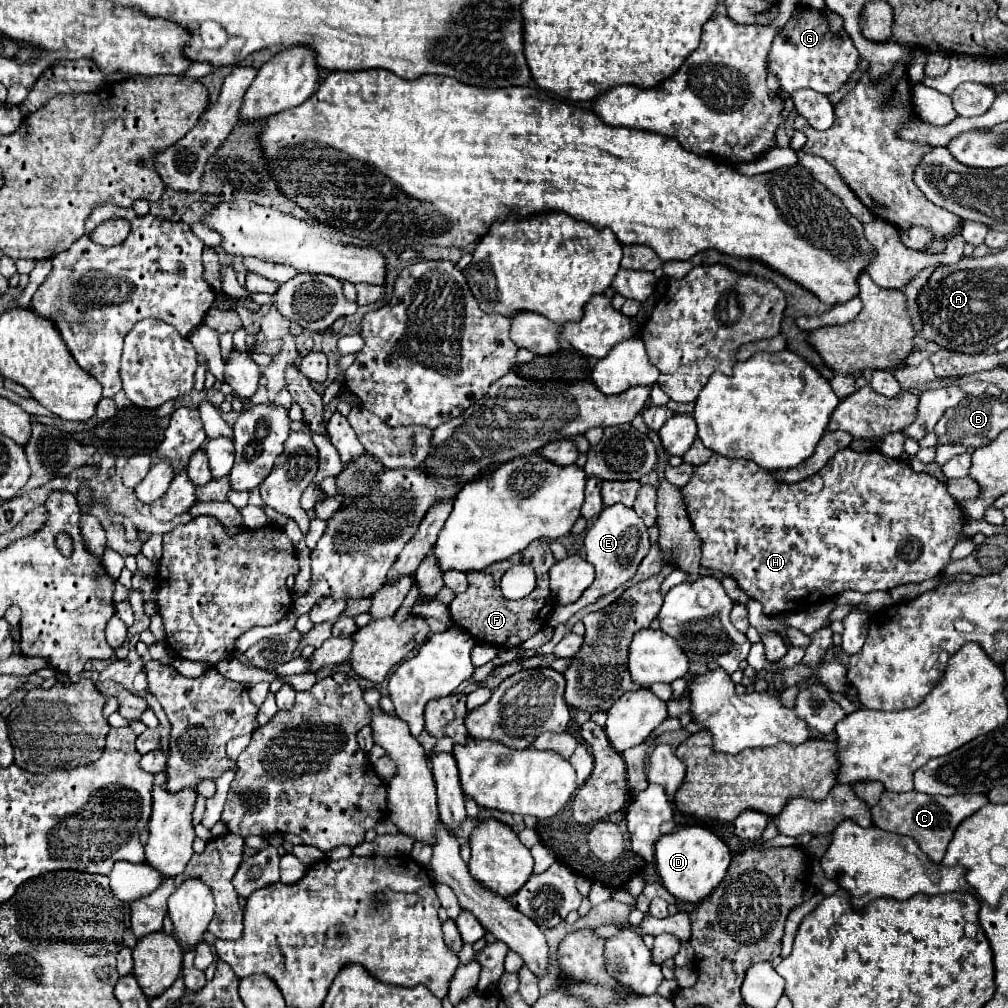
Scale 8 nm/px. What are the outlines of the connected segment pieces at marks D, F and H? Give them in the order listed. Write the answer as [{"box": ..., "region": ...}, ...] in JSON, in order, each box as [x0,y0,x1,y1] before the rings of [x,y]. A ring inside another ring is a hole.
[{"box":[656,825,732,903],"region":[[[686,825],[674,833],[660,835],[656,843],[658,875],[666,891],[670,891],[678,901],[698,903],[708,897],[712,889],[718,887],[718,883],[726,877],[730,859],[732,855],[728,845],[702,825]]]},{"box":[448,539,556,647],"region":[[[538,539],[538,543],[530,543],[530,547],[522,551],[522,555],[514,555],[514,559],[506,559],[506,563],[494,563],[494,567],[486,567],[486,571],[466,571],[468,589],[464,593],[458,593],[448,607],[454,623],[466,629],[468,633],[472,633],[482,643],[492,643],[498,647],[522,645],[528,637],[532,637],[538,629],[542,629],[548,623],[550,613],[556,607],[554,599],[550,599],[550,585],[548,585],[550,581],[548,571],[554,565],[554,561],[556,559],[552,557],[548,543],[544,539]],[[518,563],[526,563],[534,567],[536,587],[528,597],[520,601],[508,601],[500,593],[500,577],[506,573],[506,569]]]},{"box":[682,449,966,617],"region":[[[842,449],[816,475],[812,475],[800,483],[792,483],[792,485],[776,481],[766,469],[758,467],[754,461],[730,459],[730,457],[722,457],[722,455],[714,453],[706,465],[696,467],[694,479],[686,487],[682,487],[682,495],[688,505],[688,515],[692,519],[692,525],[702,541],[702,565],[708,569],[722,571],[726,575],[732,575],[750,599],[756,599],[764,605],[764,613],[768,617],[778,615],[782,611],[792,611],[792,613],[806,611],[810,605],[816,605],[820,599],[834,597],[846,589],[860,591],[860,593],[890,591],[892,587],[896,587],[900,583],[920,583],[926,579],[934,579],[952,561],[950,553],[952,553],[954,545],[958,543],[958,537],[966,523],[960,503],[948,495],[946,485],[942,481],[938,481],[936,477],[932,477],[928,473],[916,473],[904,459],[890,459],[878,451],[856,453],[852,449]]]}]

